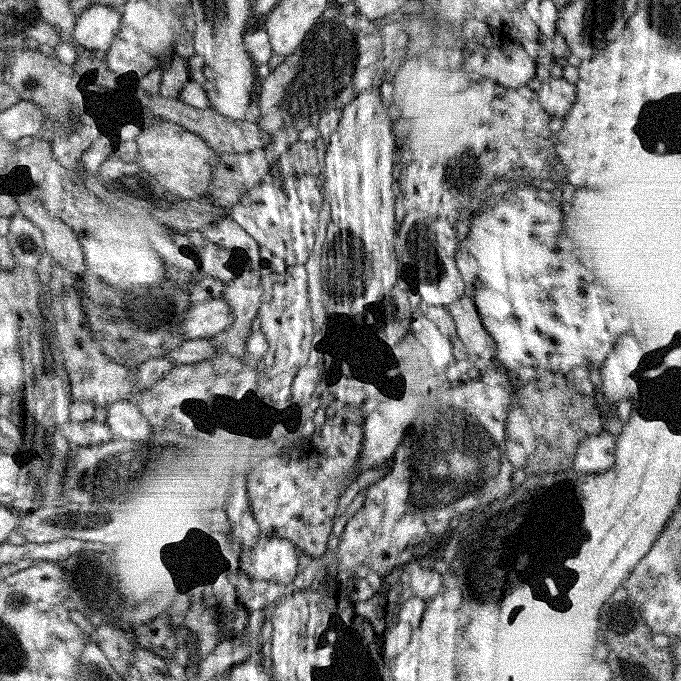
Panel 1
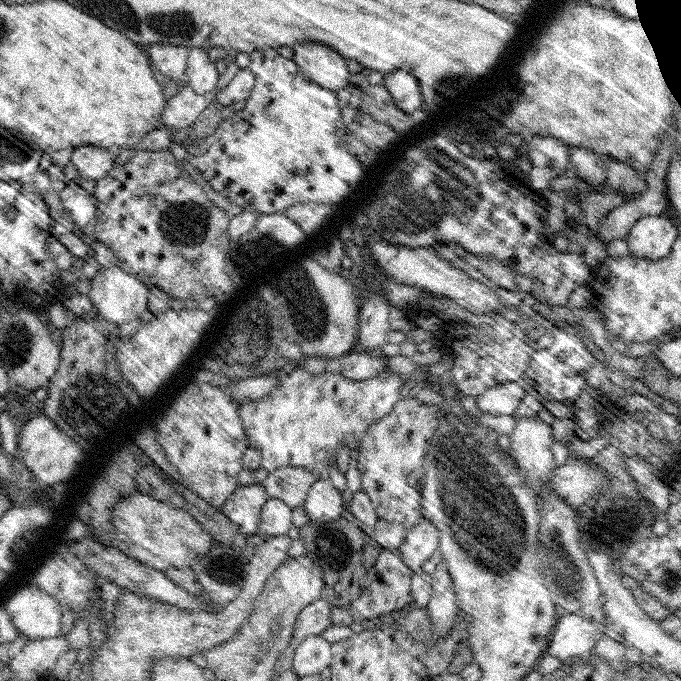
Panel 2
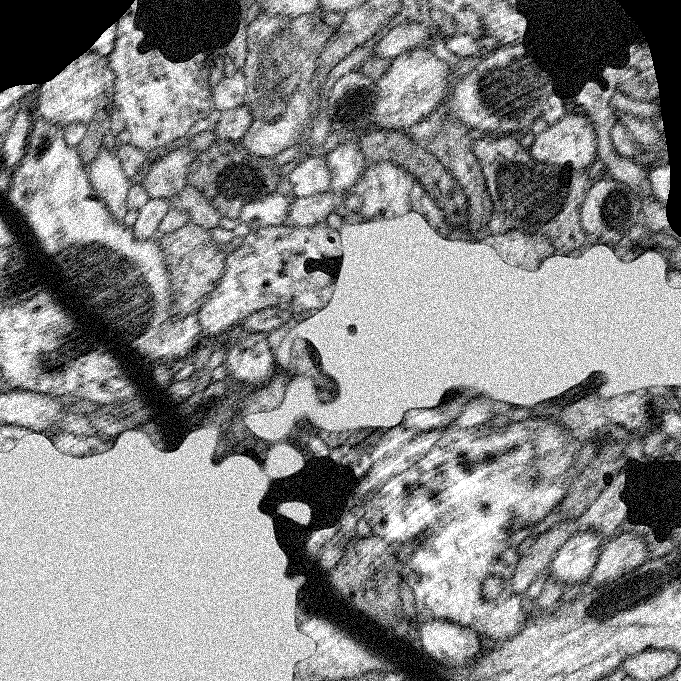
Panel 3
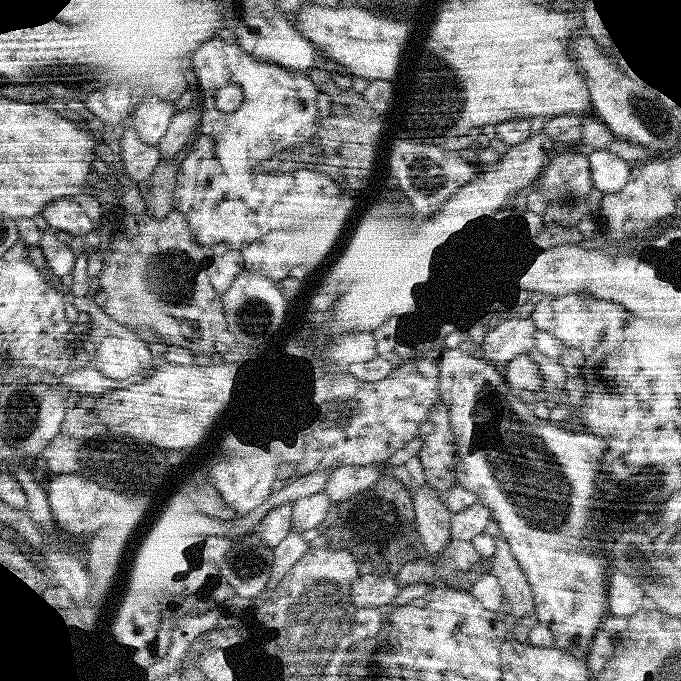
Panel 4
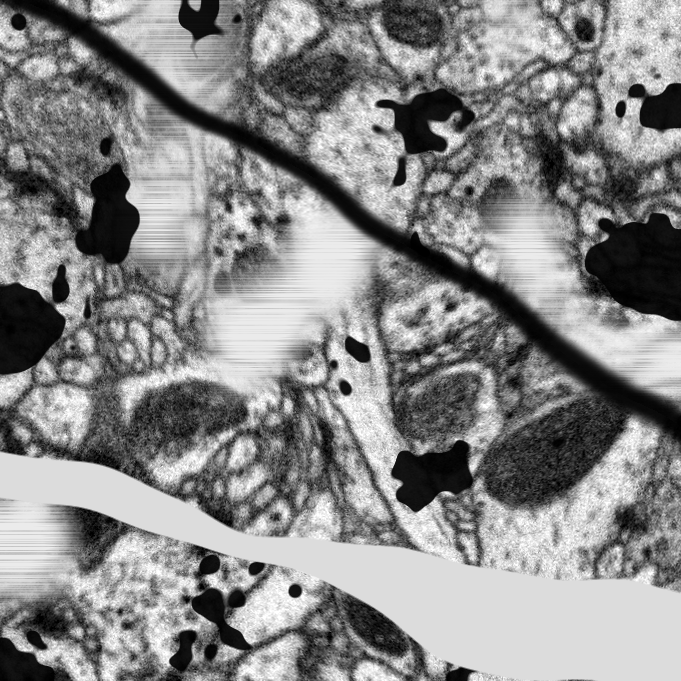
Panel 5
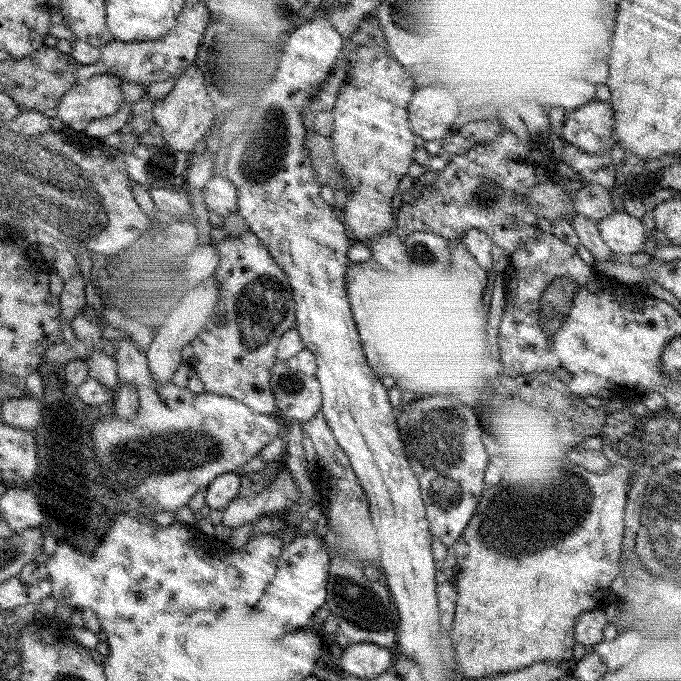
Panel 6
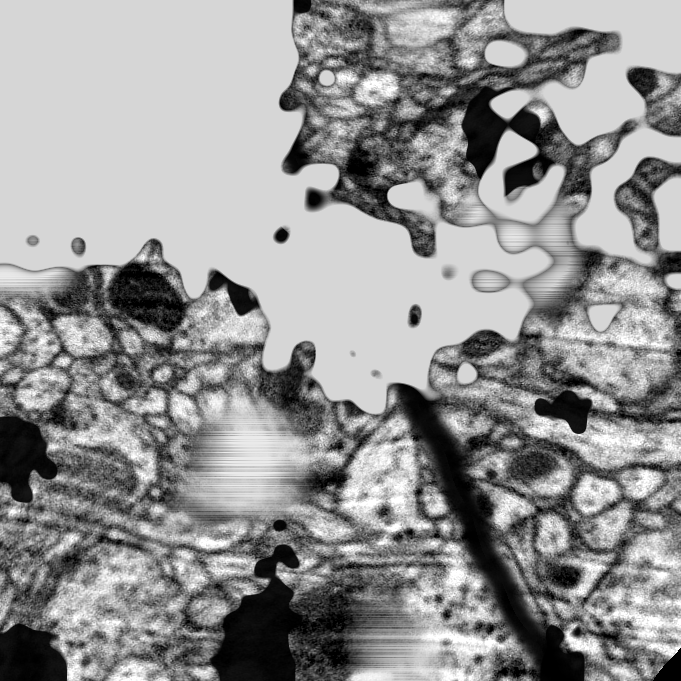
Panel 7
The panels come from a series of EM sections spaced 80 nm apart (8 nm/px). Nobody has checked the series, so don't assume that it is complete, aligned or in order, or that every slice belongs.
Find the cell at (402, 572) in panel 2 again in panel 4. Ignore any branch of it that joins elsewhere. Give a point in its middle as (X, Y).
(460, 557)

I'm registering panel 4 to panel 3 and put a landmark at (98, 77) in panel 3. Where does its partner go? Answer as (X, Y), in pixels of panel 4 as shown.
(518, 679)

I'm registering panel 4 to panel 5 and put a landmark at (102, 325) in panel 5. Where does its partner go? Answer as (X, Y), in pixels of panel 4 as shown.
(470, 577)

